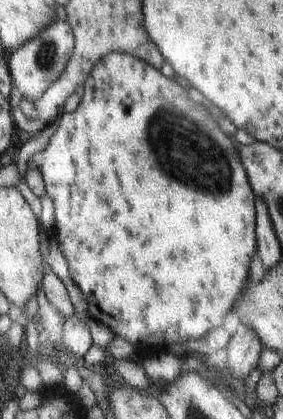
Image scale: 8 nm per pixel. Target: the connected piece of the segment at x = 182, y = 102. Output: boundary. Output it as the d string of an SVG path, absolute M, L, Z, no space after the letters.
M113 52L93 68L84 88L85 94L80 106L74 113L64 113L56 133L40 154L40 168L45 176L48 194L56 204L55 236L61 242L61 250L71 265L77 286L81 286L85 296L89 296L91 318L100 323L105 322L107 328L111 326L111 332L117 336L123 336L133 344L143 344L137 348L138 358L143 363L151 358L151 352L168 352L169 348L165 348L165 344L202 341L210 330L224 327L225 317L236 309L249 286L252 264L259 254L257 195L249 182L250 176L244 162L241 162L235 140L221 128L221 124L207 108L191 98L190 90L165 76L162 70L133 54Z

